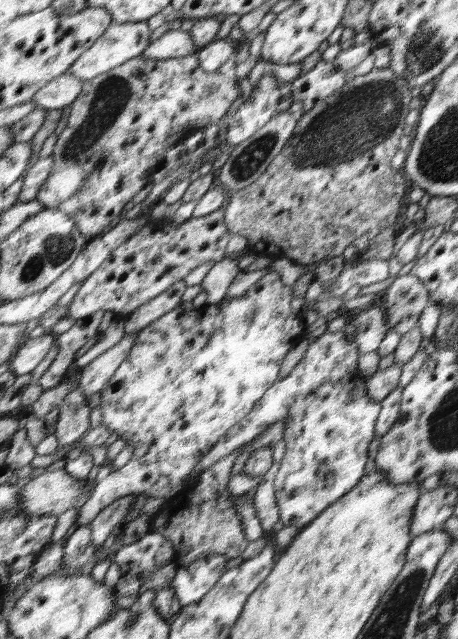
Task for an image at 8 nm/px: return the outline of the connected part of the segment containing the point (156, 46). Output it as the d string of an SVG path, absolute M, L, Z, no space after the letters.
M180 29L169 30L161 37L153 41L147 49L141 53L141 56L146 58L167 59L183 57L193 52L195 49L195 42L191 38L188 31Z

